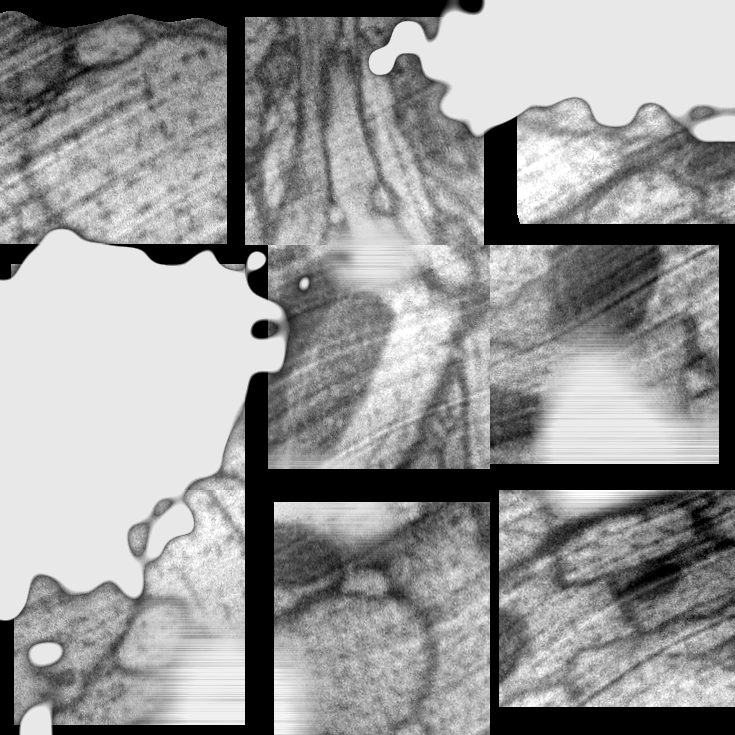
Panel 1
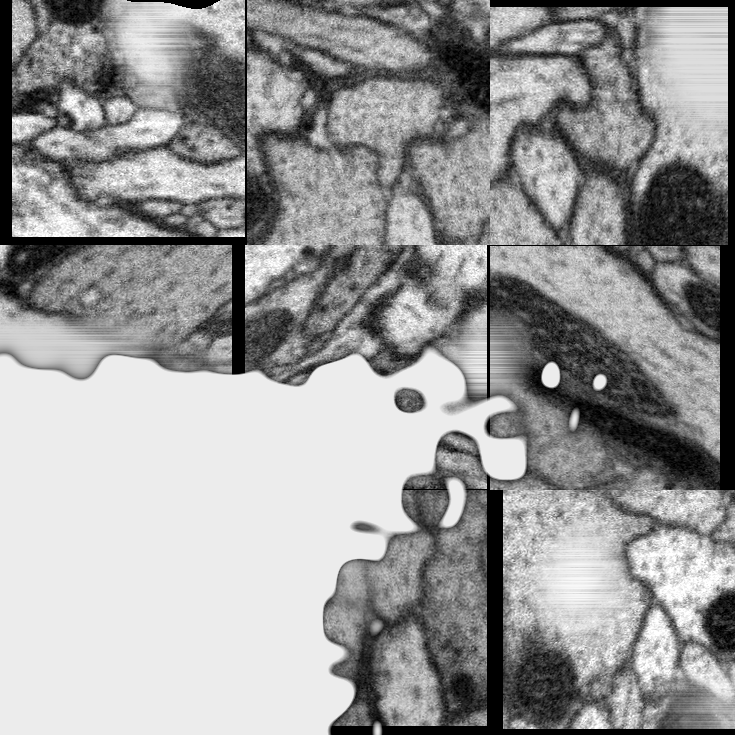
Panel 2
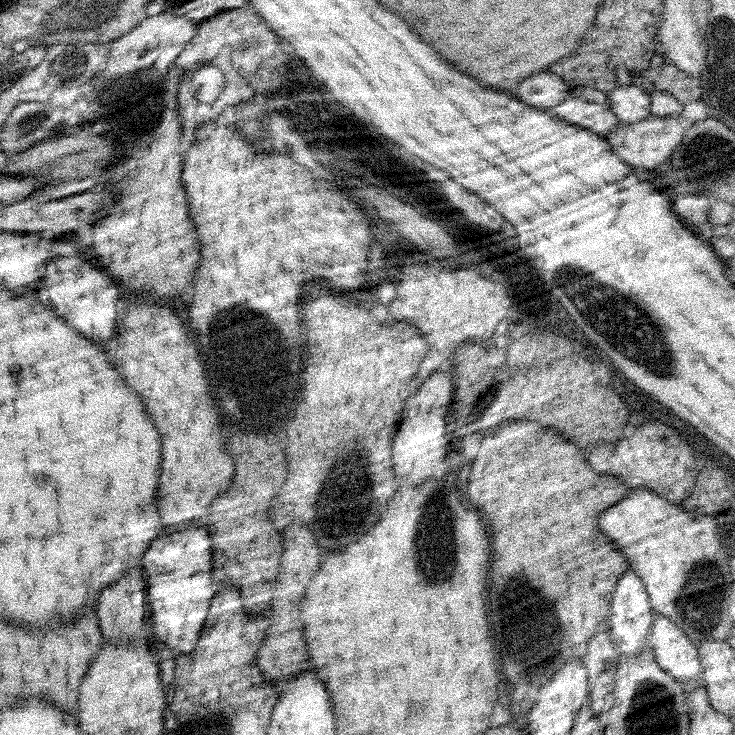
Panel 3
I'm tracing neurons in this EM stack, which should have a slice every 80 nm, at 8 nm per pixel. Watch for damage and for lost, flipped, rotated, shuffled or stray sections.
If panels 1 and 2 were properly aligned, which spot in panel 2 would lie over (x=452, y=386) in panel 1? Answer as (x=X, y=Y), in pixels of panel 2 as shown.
(x=134, y=213)

